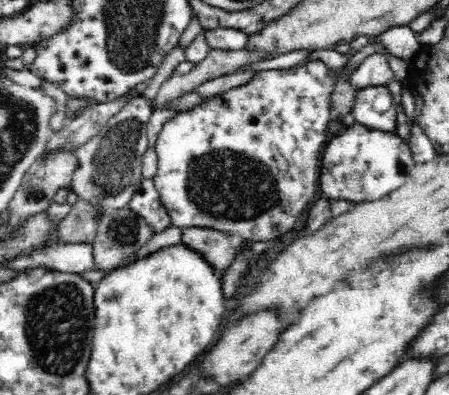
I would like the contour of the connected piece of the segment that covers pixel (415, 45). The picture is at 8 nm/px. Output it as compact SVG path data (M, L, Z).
M408 25L394 26L378 35L376 40L380 40L386 51L394 57L410 61L420 50L420 43L416 34L410 30Z

